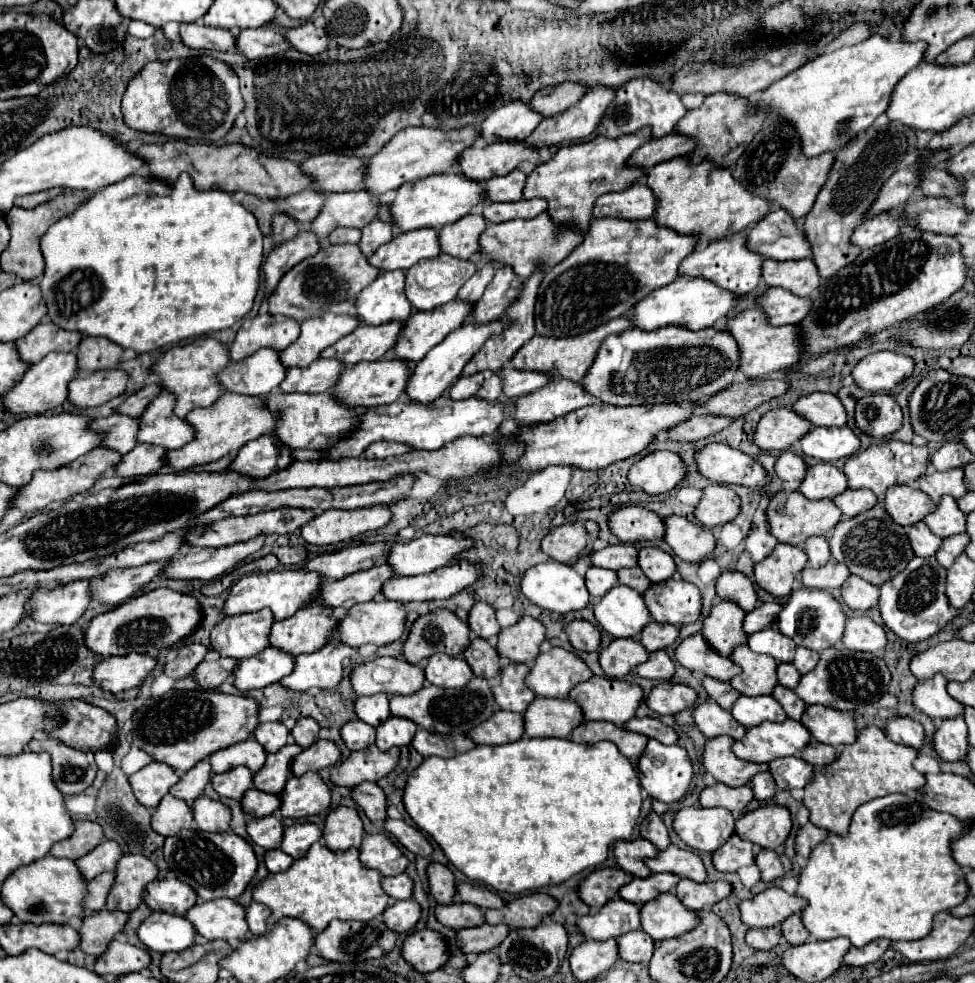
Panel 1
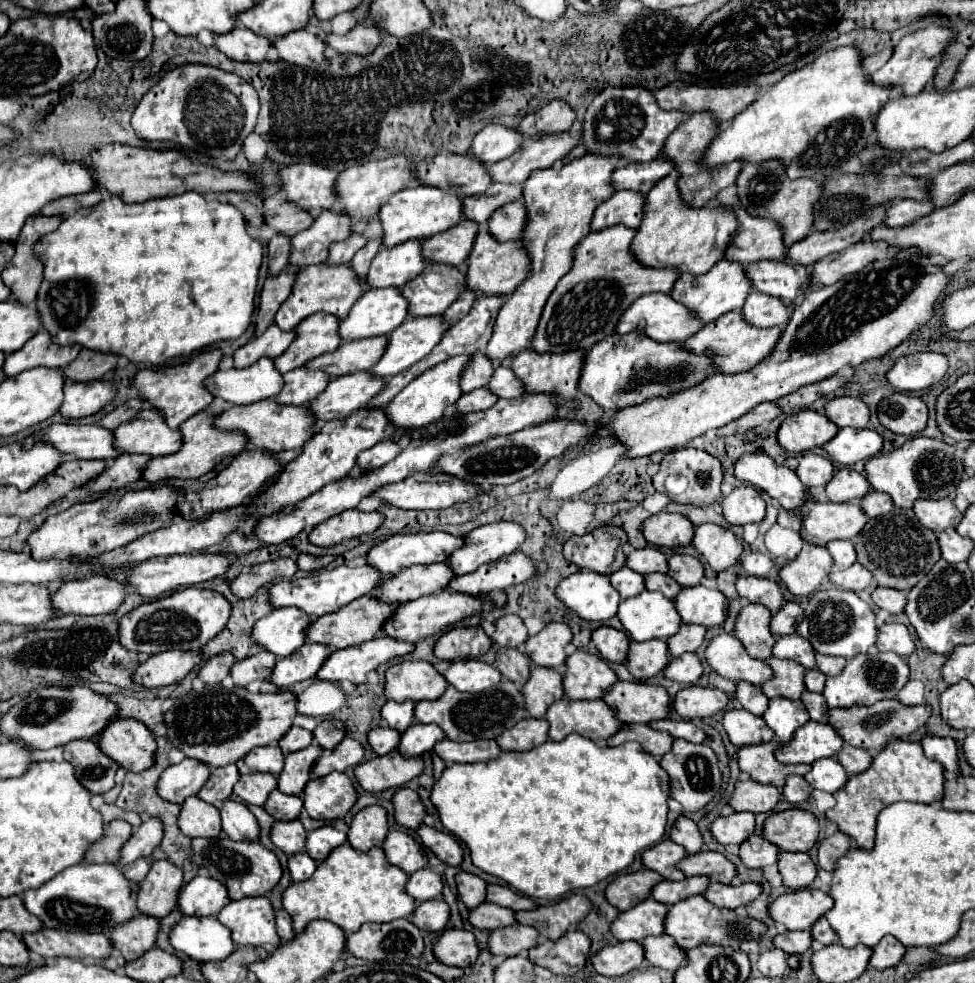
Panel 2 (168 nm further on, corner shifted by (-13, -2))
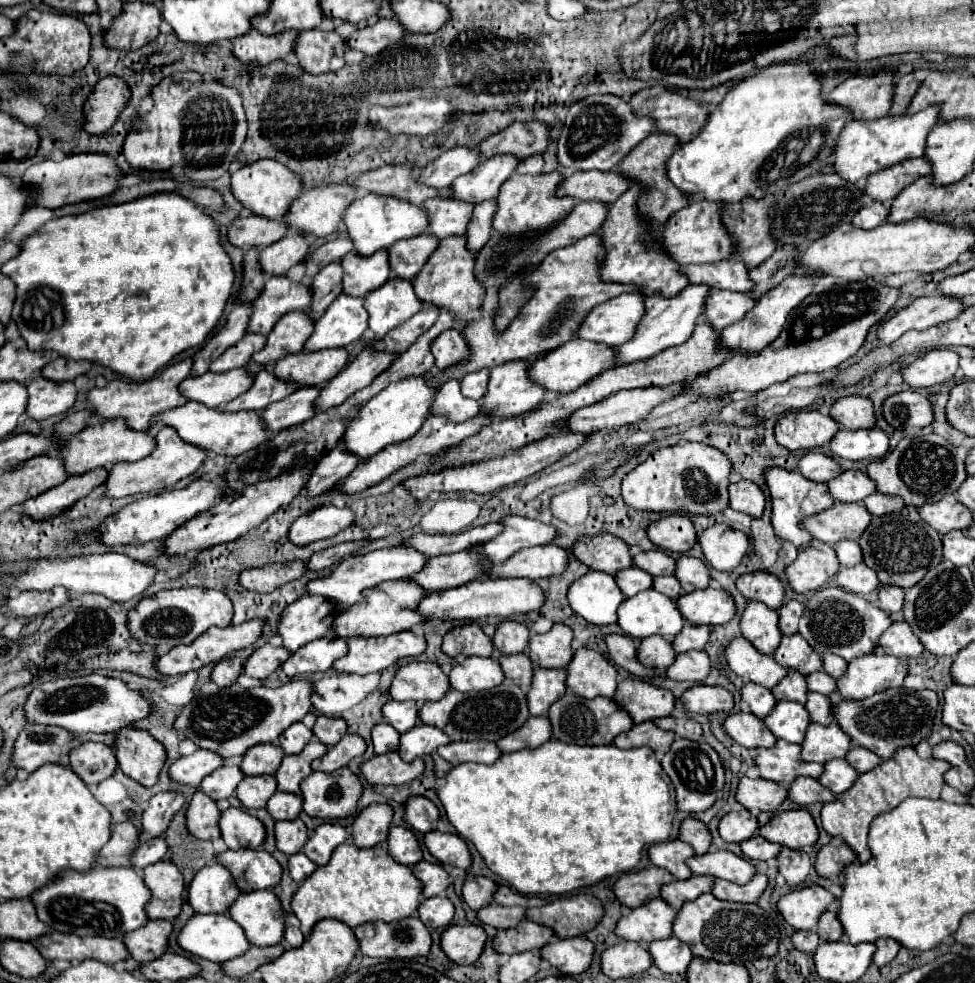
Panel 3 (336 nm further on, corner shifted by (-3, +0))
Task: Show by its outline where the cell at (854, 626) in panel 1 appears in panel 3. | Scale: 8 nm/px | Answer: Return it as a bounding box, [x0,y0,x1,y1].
[877,622,923,658]

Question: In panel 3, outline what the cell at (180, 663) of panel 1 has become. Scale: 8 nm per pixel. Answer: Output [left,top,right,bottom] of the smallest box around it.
[211,658,243,686]

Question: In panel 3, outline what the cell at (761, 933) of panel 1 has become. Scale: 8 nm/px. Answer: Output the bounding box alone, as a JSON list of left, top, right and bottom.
[791,930,819,954]

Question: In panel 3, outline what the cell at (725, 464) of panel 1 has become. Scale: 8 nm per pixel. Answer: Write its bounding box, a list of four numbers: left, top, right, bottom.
[763,466,835,548]

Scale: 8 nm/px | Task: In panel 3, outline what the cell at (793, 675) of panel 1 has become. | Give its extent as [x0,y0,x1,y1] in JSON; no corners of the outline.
[807,672,835,694]

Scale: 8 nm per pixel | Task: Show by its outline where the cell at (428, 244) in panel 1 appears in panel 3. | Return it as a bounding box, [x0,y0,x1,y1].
[341,250,391,296]

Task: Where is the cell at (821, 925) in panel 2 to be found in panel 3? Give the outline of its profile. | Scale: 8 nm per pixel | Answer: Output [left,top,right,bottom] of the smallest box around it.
[817,904,843,940]

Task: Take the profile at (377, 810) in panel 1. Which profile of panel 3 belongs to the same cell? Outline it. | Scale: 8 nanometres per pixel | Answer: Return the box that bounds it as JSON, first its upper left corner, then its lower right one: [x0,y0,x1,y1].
[403,796,439,832]

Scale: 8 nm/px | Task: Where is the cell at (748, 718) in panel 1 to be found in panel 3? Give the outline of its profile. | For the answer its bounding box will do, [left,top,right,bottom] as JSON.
[763,702,809,744]

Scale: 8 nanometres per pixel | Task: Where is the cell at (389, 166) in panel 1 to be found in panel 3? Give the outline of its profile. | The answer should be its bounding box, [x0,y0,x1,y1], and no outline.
[285,182,357,238]

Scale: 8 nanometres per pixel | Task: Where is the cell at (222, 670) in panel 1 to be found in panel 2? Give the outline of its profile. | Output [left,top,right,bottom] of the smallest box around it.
[231,650,277,686]

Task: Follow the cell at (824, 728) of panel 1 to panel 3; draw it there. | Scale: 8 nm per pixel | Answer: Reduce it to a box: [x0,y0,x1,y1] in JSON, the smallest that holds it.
[833,688,937,760]

